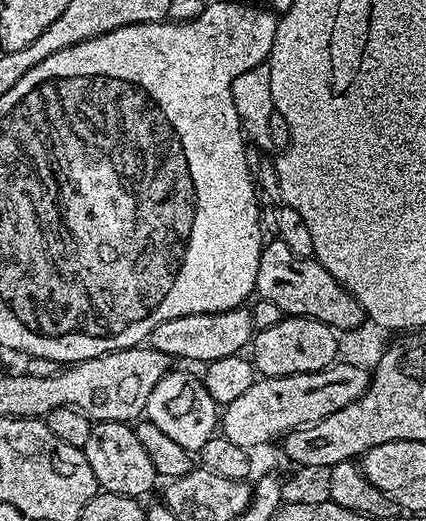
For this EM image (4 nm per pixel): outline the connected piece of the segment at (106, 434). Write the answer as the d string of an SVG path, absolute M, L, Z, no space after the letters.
M123 420L96 421L83 451L87 462L91 462L91 470L95 470L97 486L102 492L145 498L159 483L155 466L151 466L151 458L139 443L137 429L132 423Z

